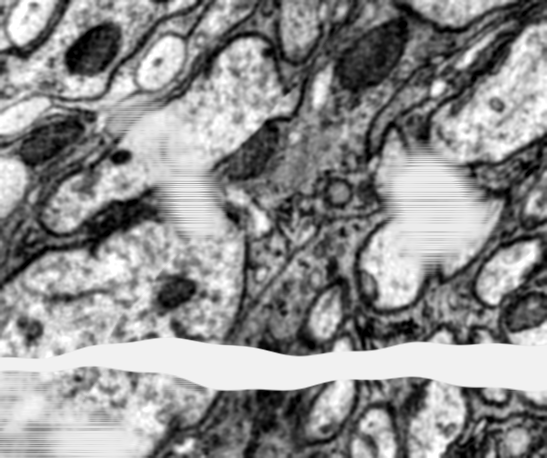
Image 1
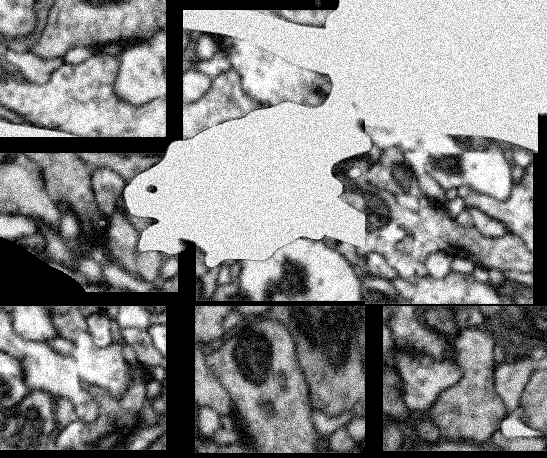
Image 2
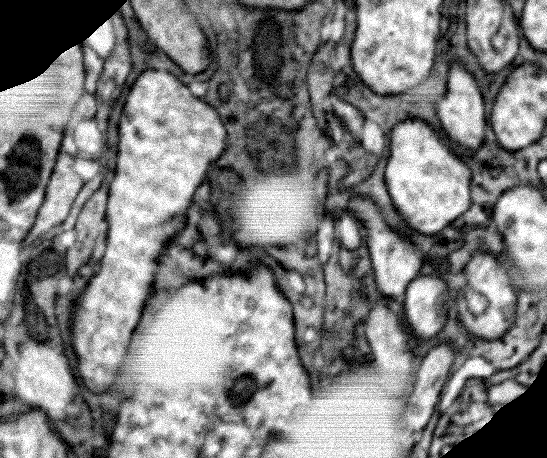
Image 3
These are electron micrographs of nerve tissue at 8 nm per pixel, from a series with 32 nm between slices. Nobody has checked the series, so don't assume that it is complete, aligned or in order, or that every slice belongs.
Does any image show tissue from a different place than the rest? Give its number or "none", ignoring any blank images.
2

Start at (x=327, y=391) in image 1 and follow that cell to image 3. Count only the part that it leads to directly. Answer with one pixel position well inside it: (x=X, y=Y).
(x=428, y=307)

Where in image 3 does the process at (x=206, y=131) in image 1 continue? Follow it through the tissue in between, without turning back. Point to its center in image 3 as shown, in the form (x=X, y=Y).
(x=168, y=135)

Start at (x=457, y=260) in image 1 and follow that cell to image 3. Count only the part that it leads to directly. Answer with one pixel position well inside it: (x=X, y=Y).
(x=460, y=108)

